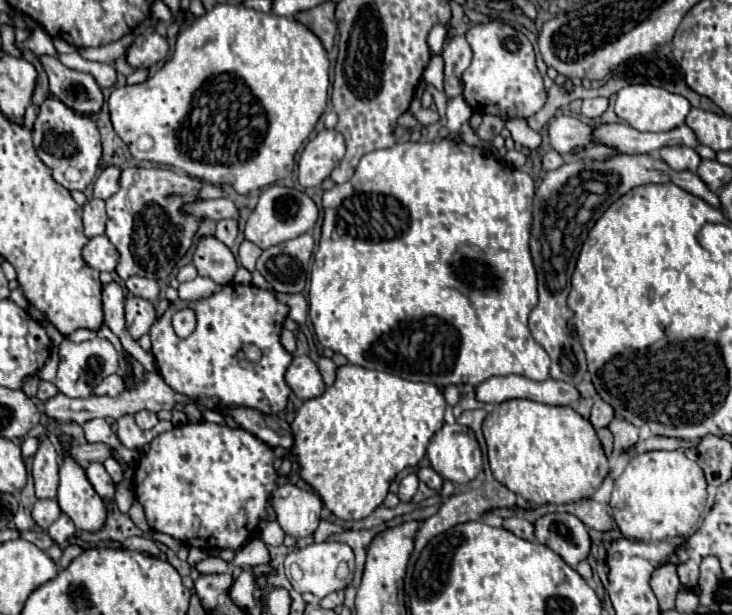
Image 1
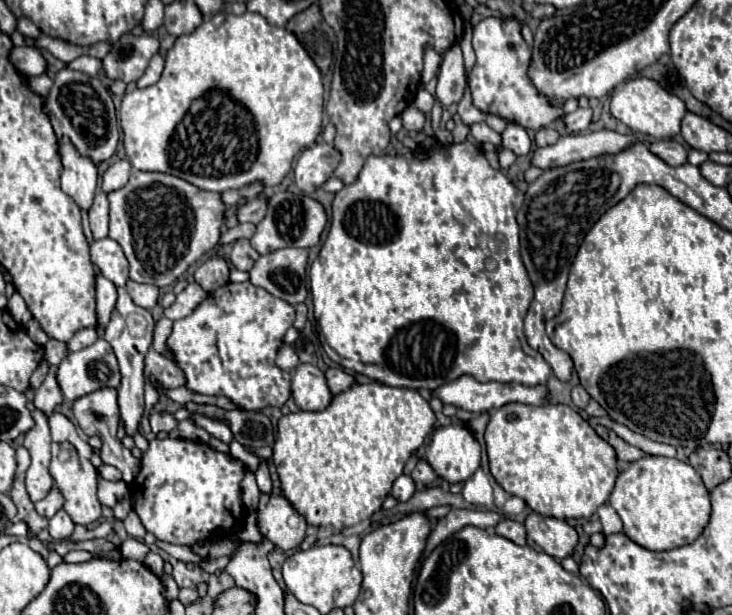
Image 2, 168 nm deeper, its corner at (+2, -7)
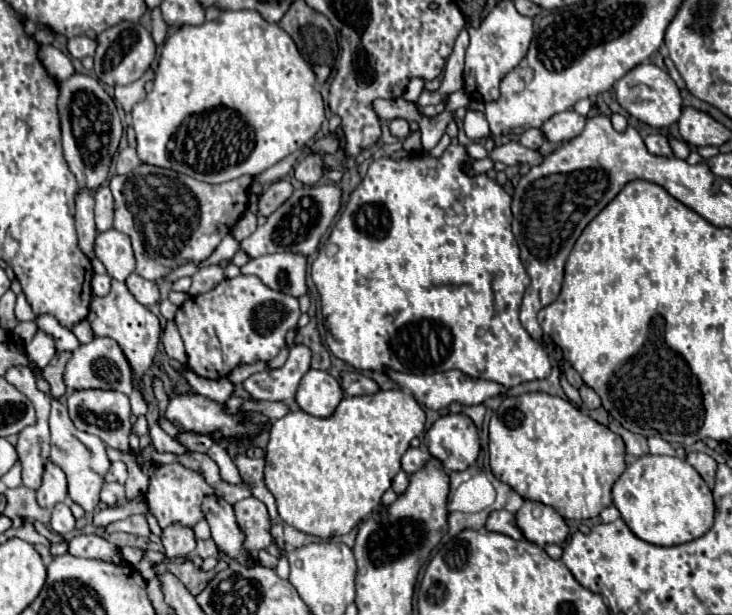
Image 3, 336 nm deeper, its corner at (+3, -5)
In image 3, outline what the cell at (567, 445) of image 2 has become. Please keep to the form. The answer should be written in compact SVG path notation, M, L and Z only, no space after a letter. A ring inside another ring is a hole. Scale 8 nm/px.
M546 392L504 398L490 418L490 468L494 476L512 486L522 498L552 506L566 520L596 518L604 508L612 506L612 486L626 468L624 454L624 440L608 426L592 420L570 400Z

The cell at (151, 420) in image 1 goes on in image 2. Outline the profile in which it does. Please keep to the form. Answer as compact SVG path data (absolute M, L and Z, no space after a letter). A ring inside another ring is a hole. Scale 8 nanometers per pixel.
M153 412L151 416L149 416L149 424L151 424L151 430L157 434L157 432L171 432L175 426L177 426L177 422L175 422L175 418L171 416L171 414L167 414L167 412Z

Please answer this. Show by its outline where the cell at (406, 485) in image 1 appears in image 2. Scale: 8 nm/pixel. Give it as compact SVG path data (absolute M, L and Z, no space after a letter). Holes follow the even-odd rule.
M399 476L395 482L393 482L393 490L391 490L393 498L397 498L399 502L407 502L413 494L415 494L415 482L409 478L409 476Z

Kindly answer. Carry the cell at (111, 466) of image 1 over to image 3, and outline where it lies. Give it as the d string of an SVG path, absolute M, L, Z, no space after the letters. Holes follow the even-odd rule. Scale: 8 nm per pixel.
M112 462L108 474L106 474L106 482L120 482L124 484L128 478L128 472L126 472L126 466L122 462Z

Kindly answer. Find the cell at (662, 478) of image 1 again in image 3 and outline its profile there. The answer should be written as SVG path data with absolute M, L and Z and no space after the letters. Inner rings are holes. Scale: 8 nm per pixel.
M654 454L640 456L636 462L628 464L624 474L616 480L612 488L612 498L614 506L620 510L622 520L628 524L628 528L638 538L656 546L676 546L696 540L702 534L706 534L714 524L714 500L710 488L686 460L676 456L654 456Z

